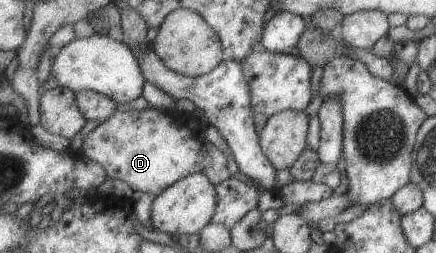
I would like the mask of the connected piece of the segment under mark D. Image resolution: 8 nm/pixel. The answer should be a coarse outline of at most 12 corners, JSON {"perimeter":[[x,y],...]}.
{"perimeter":[[173,109],[116,112],[81,150],[109,178],[161,196],[228,158]]}

